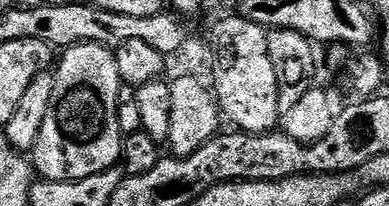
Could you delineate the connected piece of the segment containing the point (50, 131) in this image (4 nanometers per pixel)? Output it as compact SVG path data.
M77 44L61 53L54 72L54 89L40 138L32 149L35 173L43 180L79 180L115 167L122 158L124 134L118 121L118 95L122 89L115 49L102 44Z

